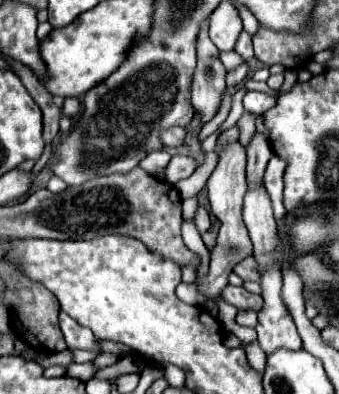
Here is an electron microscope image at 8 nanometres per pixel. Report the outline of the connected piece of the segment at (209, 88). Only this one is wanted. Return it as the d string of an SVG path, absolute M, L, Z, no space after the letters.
M204 24L198 34L198 66L192 78L192 106L202 124L210 122L220 108L226 90L224 78L226 68L218 58L216 46L212 46L208 38L208 24Z

